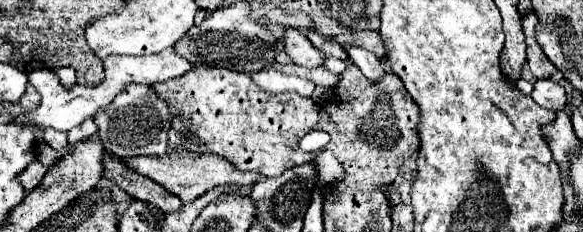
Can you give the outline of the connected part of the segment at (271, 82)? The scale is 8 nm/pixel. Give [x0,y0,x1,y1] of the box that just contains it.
[252,68,314,98]

